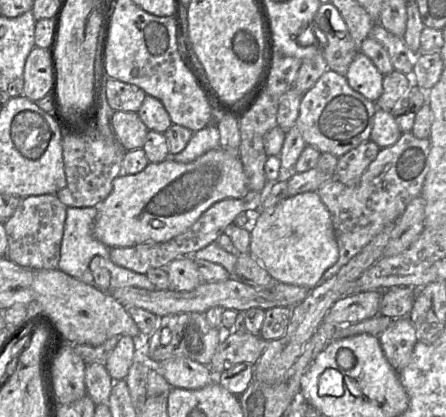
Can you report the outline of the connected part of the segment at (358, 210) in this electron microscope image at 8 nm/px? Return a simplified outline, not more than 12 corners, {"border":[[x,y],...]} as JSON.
{"border":[[402,133],[356,187],[317,190],[338,260],[322,281],[395,223],[421,195],[429,139]]}

